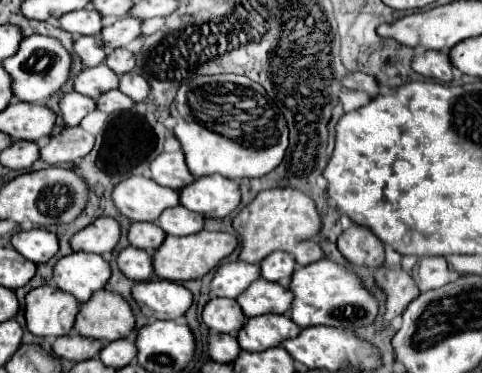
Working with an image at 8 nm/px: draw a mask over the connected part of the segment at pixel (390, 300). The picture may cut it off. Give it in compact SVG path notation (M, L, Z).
M380 267L374 273L378 289L386 295L386 313L384 313L384 327L398 315L406 311L410 301L414 301L420 291L416 289L412 275L408 271L392 271L388 267Z

